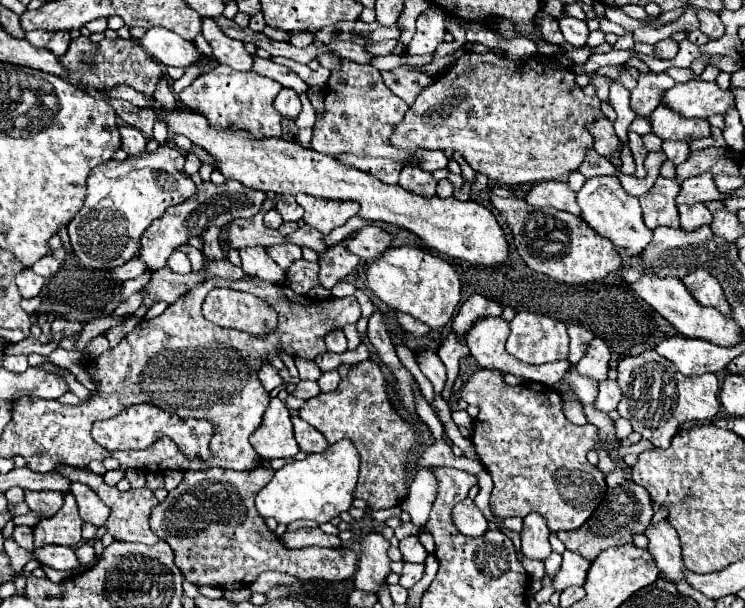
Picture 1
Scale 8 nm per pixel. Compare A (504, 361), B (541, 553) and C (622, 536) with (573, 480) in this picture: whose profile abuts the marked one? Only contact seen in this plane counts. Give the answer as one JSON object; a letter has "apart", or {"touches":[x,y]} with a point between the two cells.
{"A":{"touches":[540,382]},"B":{"touches":[540,516]},"C":{"touches":[592,513]}}

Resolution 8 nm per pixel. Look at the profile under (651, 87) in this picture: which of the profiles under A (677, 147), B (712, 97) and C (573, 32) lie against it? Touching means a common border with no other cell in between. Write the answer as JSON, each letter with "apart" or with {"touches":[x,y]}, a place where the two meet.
{"A":"apart","B":{"touches":[665,93]},"C":"apart"}

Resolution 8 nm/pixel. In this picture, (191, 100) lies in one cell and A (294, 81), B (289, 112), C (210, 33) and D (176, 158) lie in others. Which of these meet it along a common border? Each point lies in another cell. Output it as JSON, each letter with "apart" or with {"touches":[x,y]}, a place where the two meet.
{"A":{"touches":[268,78]},"B":{"touches":[275,108]},"C":{"touches":[233,68]},"D":"apart"}

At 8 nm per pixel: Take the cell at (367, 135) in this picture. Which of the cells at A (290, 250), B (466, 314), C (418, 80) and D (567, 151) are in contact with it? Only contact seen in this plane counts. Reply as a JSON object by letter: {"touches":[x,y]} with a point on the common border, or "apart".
{"A":"apart","B":"apart","C":{"touches":[391,90]},"D":{"touches":[392,131]}}

